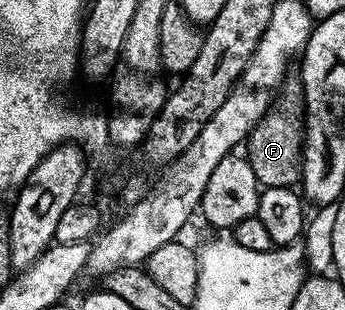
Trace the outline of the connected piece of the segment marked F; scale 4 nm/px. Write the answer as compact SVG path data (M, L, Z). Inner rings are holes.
M286 73L277 87L273 102L247 139L247 157L257 177L258 187L296 187L301 181L301 157L305 143L305 89L300 73Z

